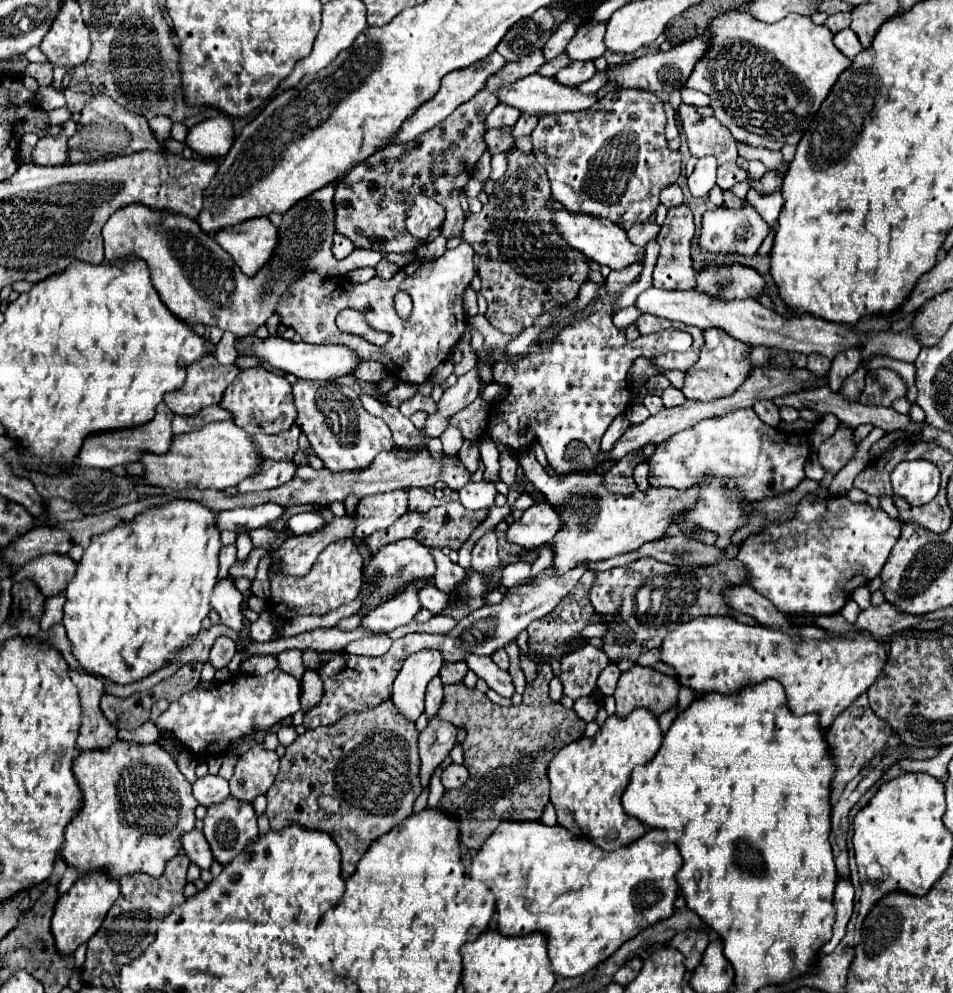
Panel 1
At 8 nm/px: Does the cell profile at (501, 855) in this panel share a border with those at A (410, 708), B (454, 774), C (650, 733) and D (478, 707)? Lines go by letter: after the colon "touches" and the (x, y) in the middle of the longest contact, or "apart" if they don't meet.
A: apart
B: apart
C: touches (597, 844)
D: touches (504, 821)

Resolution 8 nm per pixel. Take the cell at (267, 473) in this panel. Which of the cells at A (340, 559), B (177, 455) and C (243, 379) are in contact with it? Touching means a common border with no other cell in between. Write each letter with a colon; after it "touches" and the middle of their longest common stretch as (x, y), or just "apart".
A: apart
B: touches (253, 474)
C: apart

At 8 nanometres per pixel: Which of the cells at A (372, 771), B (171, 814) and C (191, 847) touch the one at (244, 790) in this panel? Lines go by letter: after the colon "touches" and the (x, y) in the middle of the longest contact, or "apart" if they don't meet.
A: touches (275, 776)
B: apart
C: apart

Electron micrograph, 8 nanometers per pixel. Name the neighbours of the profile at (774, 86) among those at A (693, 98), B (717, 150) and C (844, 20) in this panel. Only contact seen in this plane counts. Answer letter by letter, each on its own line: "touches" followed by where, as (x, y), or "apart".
A: touches (701, 91)
B: touches (725, 126)
C: touches (829, 29)

